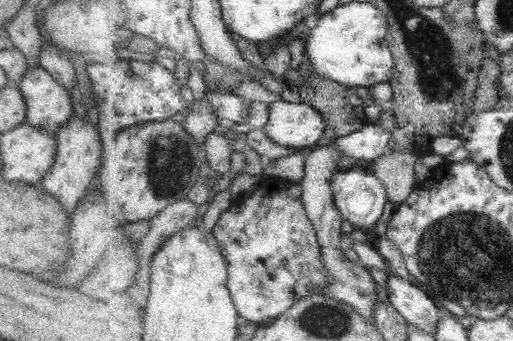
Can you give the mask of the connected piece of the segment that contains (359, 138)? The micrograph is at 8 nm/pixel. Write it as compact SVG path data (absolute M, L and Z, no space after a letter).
M366 123L359 131L351 135L338 137L332 143L337 147L337 151L345 153L347 157L357 159L357 161L370 161L379 159L389 150L389 142L393 141L391 131L377 127L372 123Z

